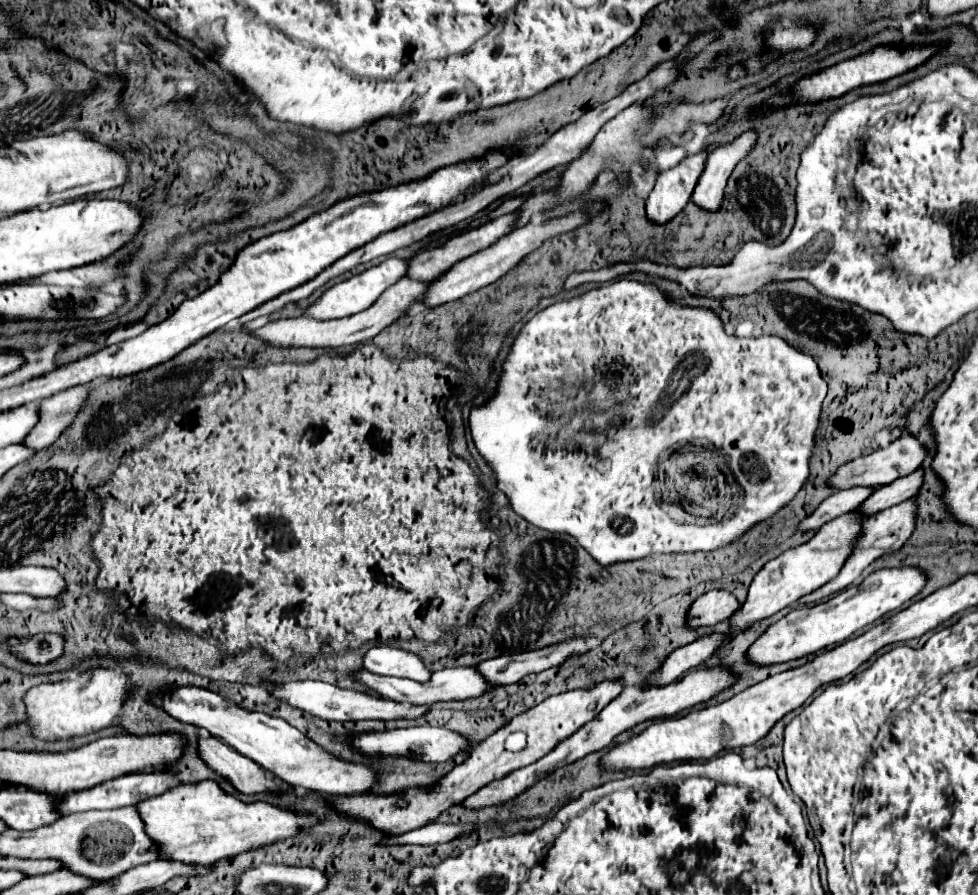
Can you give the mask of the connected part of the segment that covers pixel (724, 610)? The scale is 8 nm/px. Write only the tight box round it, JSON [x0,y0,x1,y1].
[688,590,740,628]

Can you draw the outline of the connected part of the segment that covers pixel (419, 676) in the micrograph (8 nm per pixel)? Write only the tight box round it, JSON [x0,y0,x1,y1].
[362,646,430,682]

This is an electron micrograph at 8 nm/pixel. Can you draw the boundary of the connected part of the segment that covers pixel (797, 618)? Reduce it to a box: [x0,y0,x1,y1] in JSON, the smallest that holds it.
[748,568,924,664]

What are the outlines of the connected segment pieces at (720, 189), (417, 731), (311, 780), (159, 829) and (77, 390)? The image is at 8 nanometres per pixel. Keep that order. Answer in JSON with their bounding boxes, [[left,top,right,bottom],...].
[[692,130,758,210],[354,726,468,762],[154,686,374,796],[136,780,320,864],[24,386,90,450]]

